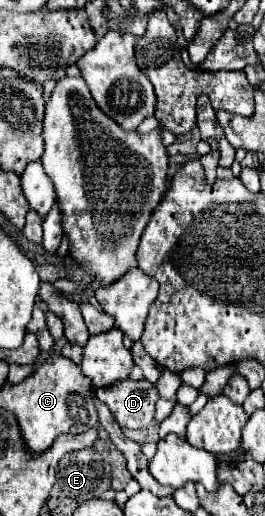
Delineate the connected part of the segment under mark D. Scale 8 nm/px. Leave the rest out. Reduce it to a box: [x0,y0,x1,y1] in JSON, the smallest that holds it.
[96,379,160,429]

